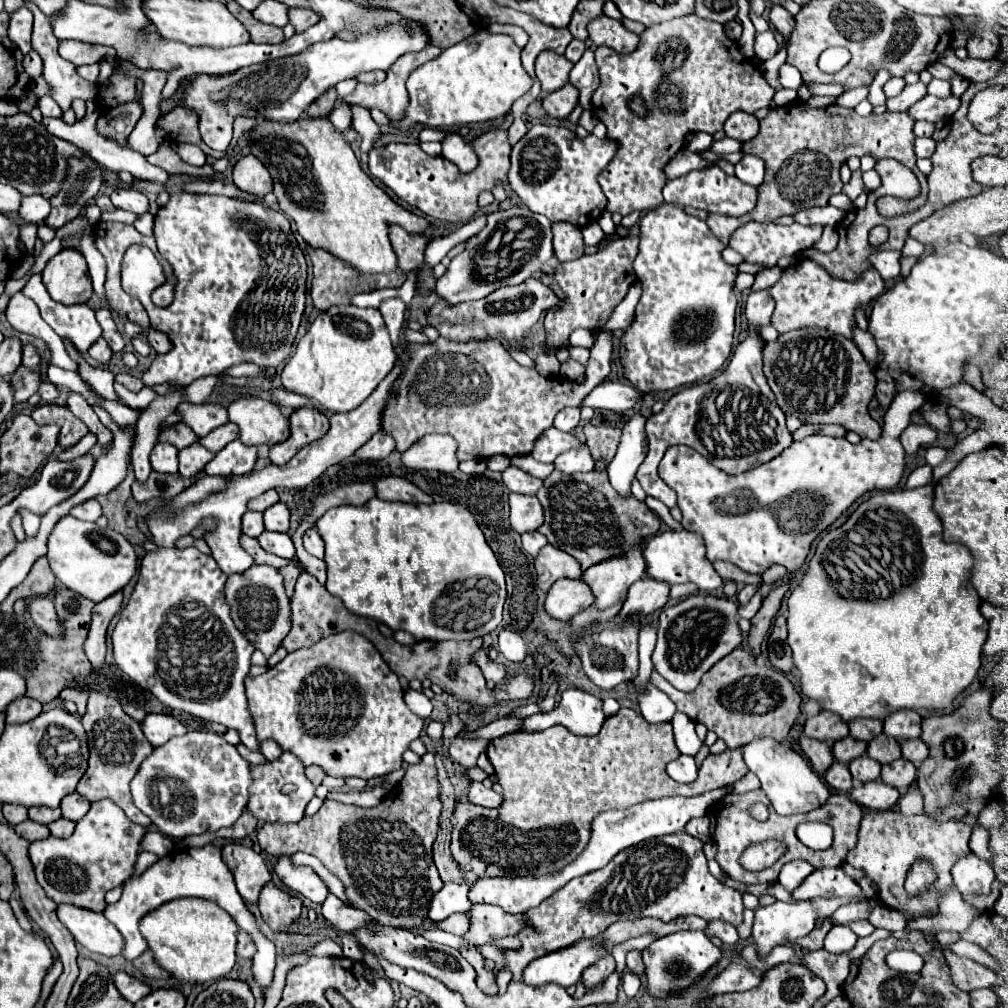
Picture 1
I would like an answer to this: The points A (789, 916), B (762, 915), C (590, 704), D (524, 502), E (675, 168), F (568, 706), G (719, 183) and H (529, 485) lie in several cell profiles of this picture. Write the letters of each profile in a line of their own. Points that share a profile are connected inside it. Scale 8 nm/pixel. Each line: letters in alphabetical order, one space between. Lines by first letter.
A B
C F
D
E
G
H

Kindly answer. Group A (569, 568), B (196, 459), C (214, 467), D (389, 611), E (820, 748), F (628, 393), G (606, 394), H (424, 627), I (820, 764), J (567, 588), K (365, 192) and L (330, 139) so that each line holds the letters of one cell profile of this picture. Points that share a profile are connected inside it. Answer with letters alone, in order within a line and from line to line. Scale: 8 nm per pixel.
A
B
C
D H
E I
F G
J
K L

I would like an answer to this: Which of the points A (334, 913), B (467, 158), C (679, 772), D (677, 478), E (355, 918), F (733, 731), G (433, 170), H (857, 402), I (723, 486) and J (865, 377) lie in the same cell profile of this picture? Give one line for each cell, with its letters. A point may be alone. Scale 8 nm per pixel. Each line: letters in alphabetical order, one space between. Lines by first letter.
A E
B
C
D I
F
G
H J

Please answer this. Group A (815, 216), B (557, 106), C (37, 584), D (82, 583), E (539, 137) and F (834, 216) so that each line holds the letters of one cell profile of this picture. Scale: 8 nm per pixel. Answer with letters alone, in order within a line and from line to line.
A F
B
C
D
E

